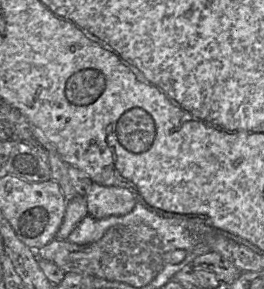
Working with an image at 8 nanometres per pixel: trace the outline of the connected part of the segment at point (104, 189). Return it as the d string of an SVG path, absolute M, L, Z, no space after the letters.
M92 183L86 195L88 214L96 219L130 213L137 200L127 188Z

